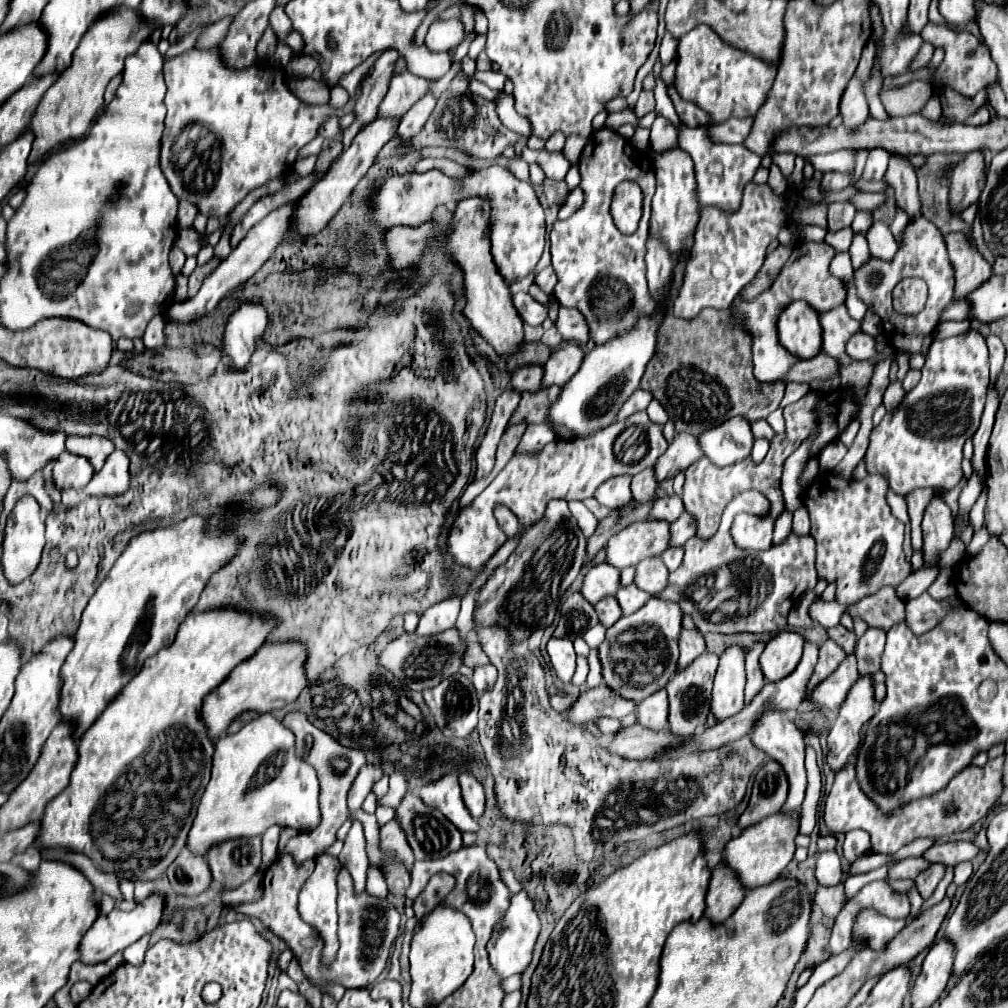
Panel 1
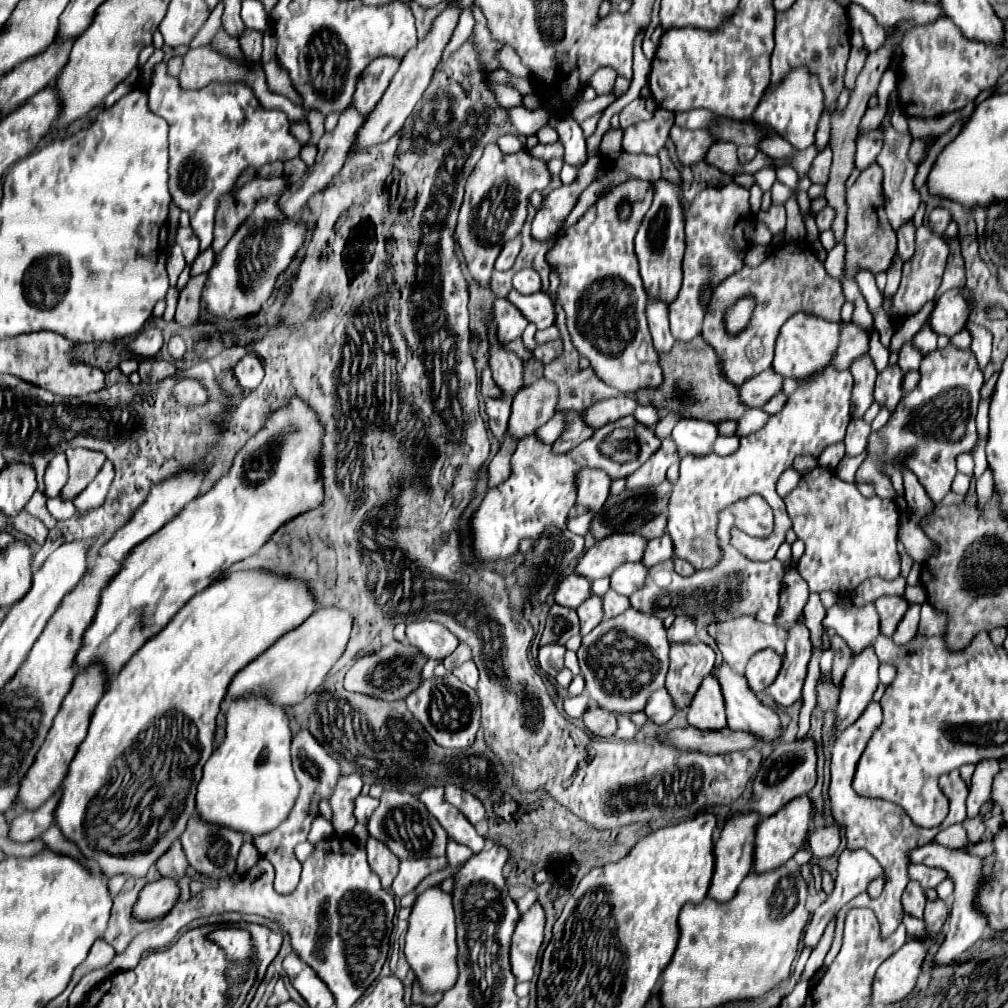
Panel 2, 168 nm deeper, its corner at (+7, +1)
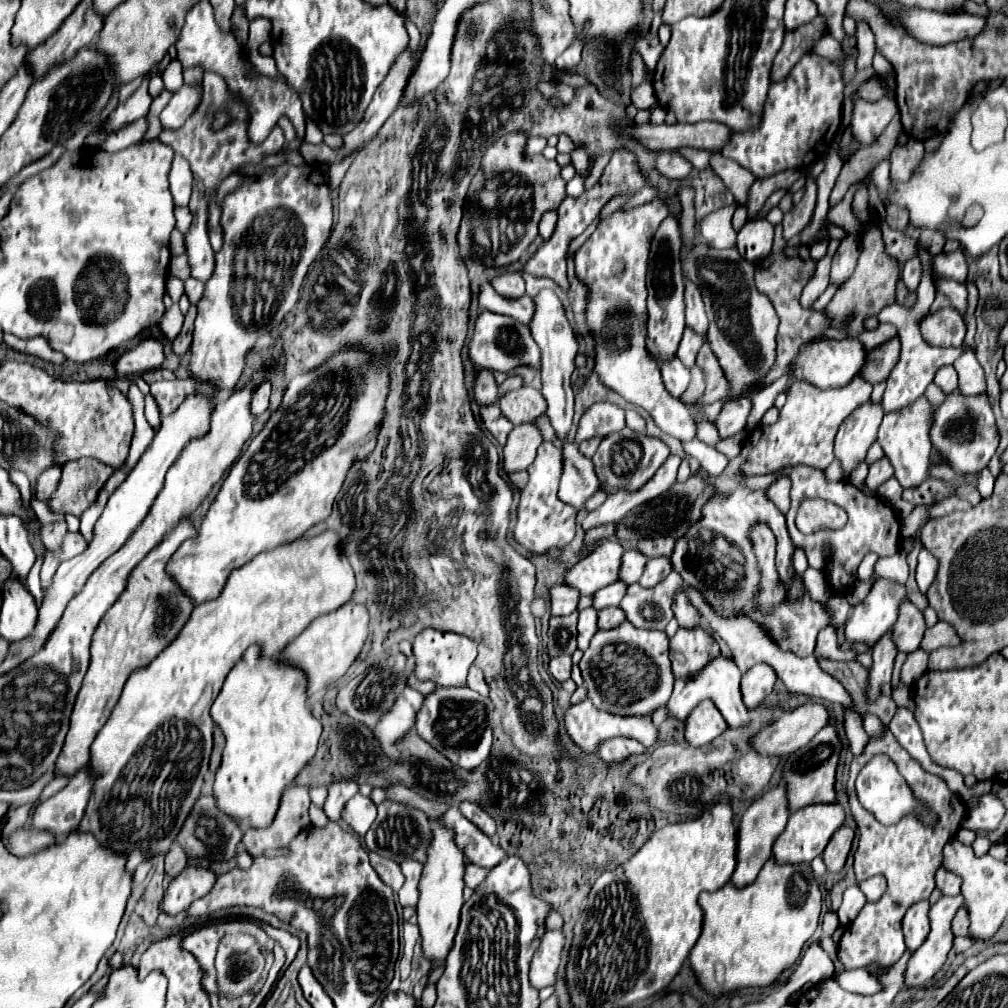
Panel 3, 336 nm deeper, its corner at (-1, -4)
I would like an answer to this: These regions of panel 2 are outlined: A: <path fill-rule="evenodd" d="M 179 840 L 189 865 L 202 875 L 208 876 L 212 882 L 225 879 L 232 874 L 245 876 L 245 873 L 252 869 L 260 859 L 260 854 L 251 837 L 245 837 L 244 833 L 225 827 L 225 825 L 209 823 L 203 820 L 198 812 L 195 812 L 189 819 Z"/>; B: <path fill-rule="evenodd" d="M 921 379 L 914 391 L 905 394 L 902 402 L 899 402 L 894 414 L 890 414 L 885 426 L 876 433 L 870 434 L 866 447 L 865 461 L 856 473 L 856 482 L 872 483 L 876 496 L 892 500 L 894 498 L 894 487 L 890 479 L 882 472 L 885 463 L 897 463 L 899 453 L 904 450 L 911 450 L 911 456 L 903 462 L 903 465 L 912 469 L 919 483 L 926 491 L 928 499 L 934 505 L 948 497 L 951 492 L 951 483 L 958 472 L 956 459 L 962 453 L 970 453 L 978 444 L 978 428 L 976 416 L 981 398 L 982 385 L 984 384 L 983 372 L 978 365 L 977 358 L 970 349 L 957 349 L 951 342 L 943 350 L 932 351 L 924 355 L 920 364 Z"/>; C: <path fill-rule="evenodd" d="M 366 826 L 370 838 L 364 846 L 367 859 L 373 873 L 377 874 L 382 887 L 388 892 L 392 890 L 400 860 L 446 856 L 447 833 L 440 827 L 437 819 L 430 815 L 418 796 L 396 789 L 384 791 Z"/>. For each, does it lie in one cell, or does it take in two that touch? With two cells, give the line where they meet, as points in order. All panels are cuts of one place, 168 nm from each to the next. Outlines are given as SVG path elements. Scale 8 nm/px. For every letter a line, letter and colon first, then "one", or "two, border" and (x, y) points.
A: two, border (245, 837), (236, 854), (236, 873)
B: one
C: two, border (370, 838), (376, 838), (382, 842), (399, 860)

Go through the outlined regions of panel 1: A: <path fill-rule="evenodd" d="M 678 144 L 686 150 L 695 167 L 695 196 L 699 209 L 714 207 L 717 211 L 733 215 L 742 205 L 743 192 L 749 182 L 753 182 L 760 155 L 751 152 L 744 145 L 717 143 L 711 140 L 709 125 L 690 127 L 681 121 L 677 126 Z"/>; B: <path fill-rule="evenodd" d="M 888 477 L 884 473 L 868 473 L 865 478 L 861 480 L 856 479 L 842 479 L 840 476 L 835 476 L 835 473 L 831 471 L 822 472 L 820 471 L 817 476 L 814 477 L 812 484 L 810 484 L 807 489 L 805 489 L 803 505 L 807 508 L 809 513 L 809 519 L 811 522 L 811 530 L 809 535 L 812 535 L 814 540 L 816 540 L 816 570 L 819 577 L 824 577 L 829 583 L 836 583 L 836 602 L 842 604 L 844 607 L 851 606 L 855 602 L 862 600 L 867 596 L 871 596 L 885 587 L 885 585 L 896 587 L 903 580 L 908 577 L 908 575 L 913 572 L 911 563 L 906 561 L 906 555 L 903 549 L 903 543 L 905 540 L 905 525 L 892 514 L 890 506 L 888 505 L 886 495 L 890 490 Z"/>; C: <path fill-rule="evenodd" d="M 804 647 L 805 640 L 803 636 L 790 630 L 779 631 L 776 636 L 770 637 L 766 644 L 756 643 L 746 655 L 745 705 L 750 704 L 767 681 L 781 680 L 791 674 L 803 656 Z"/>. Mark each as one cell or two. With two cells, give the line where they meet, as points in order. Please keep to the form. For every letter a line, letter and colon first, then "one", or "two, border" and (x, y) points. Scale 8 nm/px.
A: one
B: one
C: two, border (765, 644), (758, 661), (766, 681)

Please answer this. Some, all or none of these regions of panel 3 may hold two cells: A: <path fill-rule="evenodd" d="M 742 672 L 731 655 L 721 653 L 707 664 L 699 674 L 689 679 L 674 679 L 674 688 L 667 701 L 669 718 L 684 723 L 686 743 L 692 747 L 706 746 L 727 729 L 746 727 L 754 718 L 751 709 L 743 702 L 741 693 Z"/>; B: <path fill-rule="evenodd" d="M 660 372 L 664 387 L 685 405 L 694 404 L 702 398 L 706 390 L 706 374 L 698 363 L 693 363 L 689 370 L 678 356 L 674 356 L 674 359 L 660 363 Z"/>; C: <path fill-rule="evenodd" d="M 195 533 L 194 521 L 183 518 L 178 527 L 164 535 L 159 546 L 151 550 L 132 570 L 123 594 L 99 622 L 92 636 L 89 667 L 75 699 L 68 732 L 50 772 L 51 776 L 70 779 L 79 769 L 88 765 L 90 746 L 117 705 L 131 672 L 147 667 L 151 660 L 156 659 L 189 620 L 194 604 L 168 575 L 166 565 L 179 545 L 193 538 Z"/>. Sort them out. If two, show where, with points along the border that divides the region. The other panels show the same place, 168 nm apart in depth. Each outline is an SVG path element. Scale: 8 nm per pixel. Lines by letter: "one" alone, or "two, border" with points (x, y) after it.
A: two, border (684, 722), (686, 716), (703, 699), (709, 698), (729, 727)
B: two, border (689, 370), (689, 383), (680, 398)
C: one

